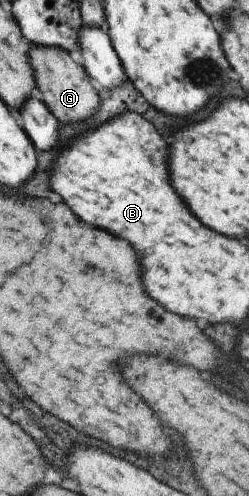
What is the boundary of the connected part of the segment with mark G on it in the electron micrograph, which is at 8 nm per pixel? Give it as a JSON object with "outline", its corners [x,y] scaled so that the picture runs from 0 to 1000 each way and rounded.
{"outline":[[[133,93],[116,103],[116,133],[133,137],[141,175],[165,190],[165,206],[245,250],[325,246],[373,238],[398,222],[390,175],[305,117],[245,97]]]}

